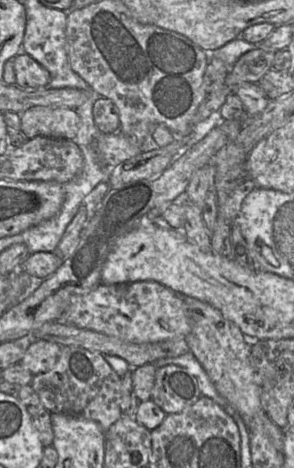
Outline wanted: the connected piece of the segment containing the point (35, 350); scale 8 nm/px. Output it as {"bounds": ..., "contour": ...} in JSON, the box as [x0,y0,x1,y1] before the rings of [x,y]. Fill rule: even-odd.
{"bounds":[19,340,61,376],"contour":[[[31,340],[19,364],[33,376],[50,371],[57,362],[61,346],[45,340]]]}

